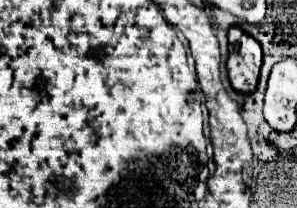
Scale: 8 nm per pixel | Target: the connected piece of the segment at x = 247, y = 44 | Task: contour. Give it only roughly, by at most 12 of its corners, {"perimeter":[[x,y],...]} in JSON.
{"perimeter":[[240,26],[228,30],[232,88],[256,90],[260,44]]}

